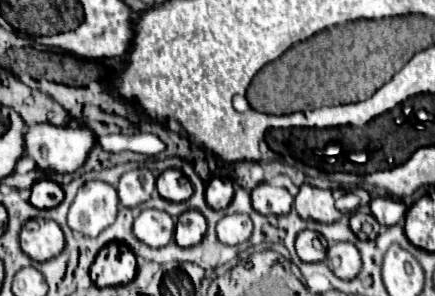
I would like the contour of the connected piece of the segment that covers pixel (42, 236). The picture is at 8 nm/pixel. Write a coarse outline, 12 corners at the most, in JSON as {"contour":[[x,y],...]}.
{"contour":[[38,220],[38,230],[22,228],[20,244],[34,262],[64,250],[62,228]]}

